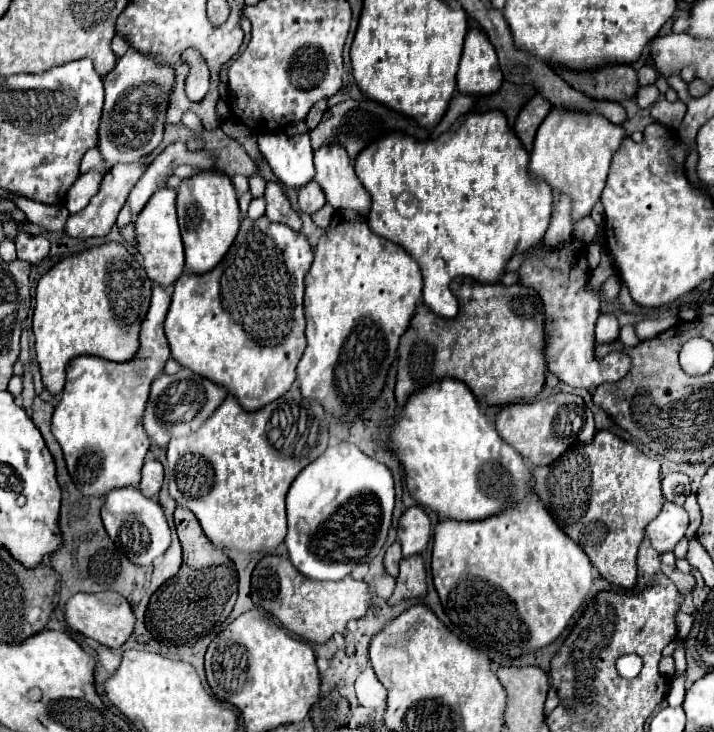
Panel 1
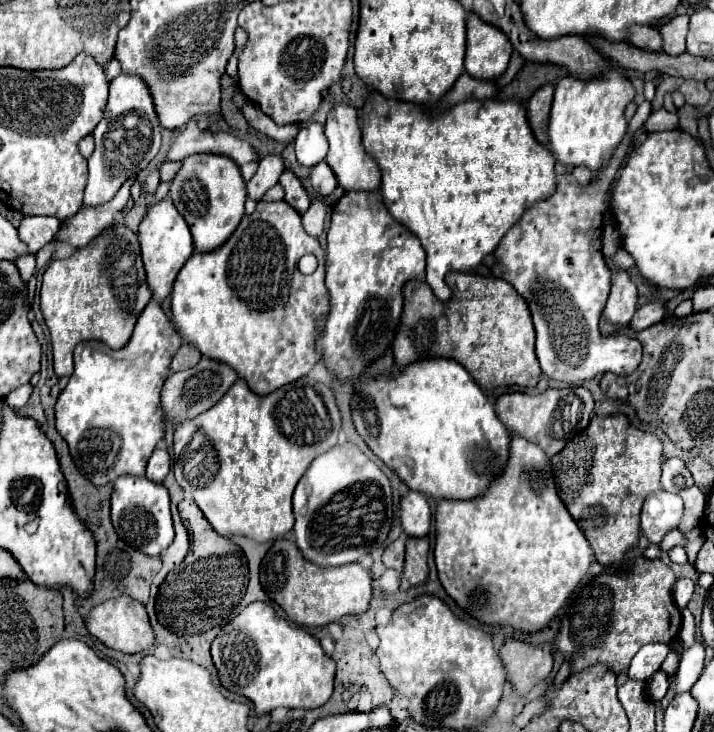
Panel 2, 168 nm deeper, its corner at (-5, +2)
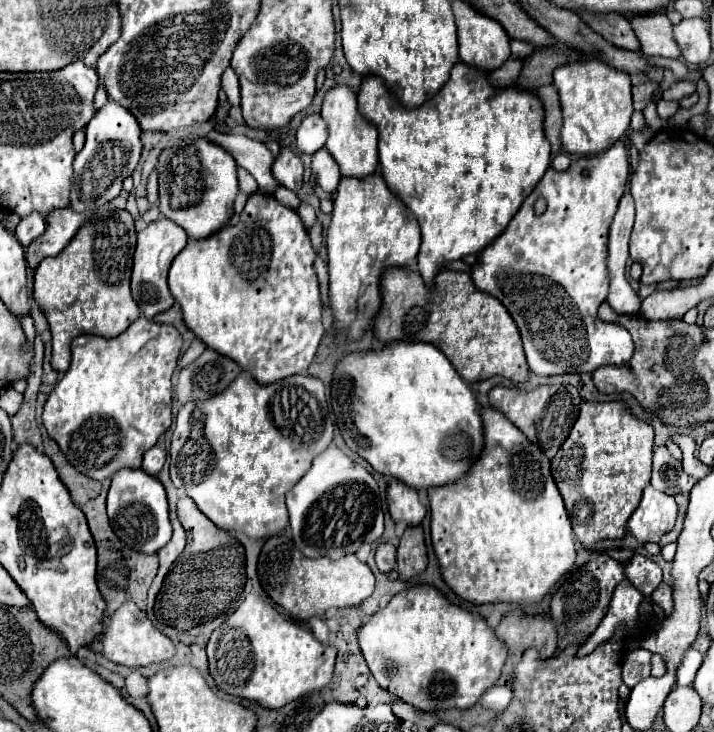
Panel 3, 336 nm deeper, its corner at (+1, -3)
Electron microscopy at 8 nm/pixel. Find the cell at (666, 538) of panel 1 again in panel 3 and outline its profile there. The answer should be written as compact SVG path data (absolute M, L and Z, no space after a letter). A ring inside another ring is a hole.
M647 485L639 507L627 521L627 529L639 543L659 541L661 535L673 529L675 517L677 517L675 499Z

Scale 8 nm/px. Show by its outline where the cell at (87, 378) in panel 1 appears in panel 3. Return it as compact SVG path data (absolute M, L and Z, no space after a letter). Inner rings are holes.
M139 317L115 339L103 339L95 335L79 335L71 343L71 365L59 385L51 391L45 411L43 425L57 441L67 461L83 475L95 481L109 479L119 469L141 469L145 451L149 451L157 439L169 429L173 415L173 371L181 353L181 335L175 327L155 323Z

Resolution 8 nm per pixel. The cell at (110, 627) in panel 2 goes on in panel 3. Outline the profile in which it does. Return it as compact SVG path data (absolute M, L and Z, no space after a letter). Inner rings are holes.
M133 601L121 605L109 617L109 623L103 627L103 633L99 635L97 641L101 643L101 653L109 661L125 667L143 667L149 663L161 663L161 661L169 661L175 655L175 647L171 639L165 637L159 629L155 629L153 623L149 623L147 615Z

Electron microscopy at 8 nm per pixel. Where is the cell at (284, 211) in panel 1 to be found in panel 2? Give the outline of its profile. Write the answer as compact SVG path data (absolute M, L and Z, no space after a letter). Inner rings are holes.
M285 170L279 178L279 184L285 188L285 202L291 204L293 208L297 208L299 214L303 214L309 208L311 200L307 196L301 180L291 170Z

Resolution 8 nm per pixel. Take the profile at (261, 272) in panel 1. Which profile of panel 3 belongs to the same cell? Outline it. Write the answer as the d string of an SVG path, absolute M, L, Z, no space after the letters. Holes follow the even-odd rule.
M251 195L235 227L225 227L209 239L189 239L169 269L169 289L181 305L185 325L197 339L209 349L235 359L257 383L271 385L285 377L305 373L325 333L321 323L323 303L313 271L315 257L317 251L293 209L277 203L271 195Z

